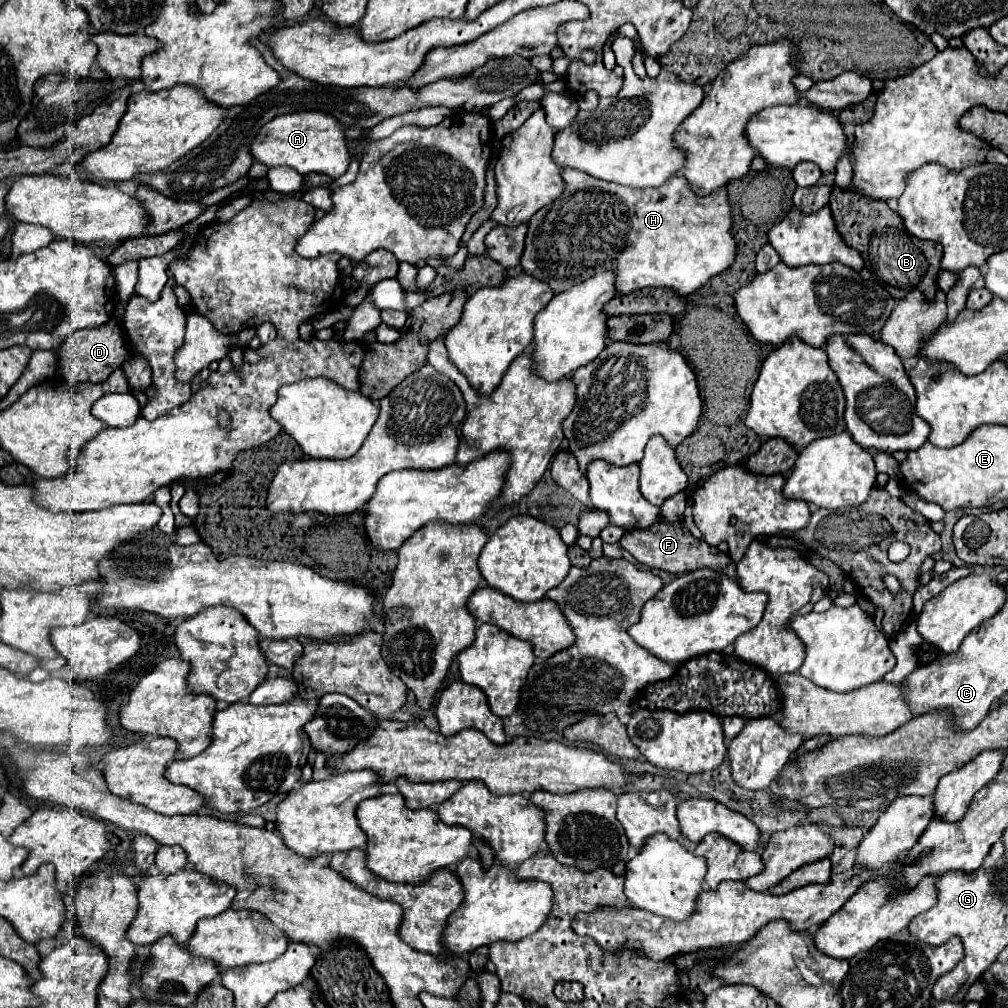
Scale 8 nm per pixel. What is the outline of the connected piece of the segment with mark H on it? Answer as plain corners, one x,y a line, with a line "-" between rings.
564,168
562,178
566,184
562,196
540,208
528,222
526,248
520,258
522,270
538,280
548,282
556,294
570,290
574,284
594,276
596,272
612,270
616,274
618,294
630,294
642,288
668,288
678,296
688,296
734,262
736,240
732,238
732,218
726,188
720,188
710,196
696,198
682,176
672,176
660,188
644,190
596,180
572,168

